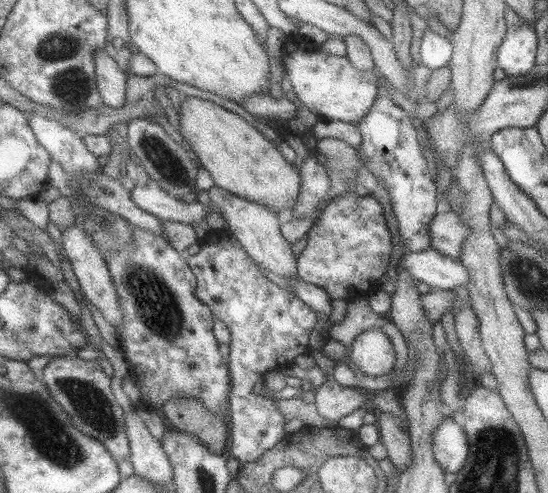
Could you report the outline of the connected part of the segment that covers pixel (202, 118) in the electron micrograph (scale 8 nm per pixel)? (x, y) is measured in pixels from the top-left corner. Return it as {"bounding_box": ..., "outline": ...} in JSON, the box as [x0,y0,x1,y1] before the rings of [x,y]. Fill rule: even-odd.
{"bounding_box":[178,95,300,217],"outline":[[[182,95],[178,115],[182,136],[188,141],[191,150],[200,160],[200,165],[209,171],[215,186],[222,187],[239,197],[247,198],[249,201],[269,206],[281,217],[288,217],[292,213],[292,207],[300,189],[299,170],[296,170],[293,164],[283,158],[271,140],[264,137],[257,128],[250,125],[237,113],[202,98]]]}

